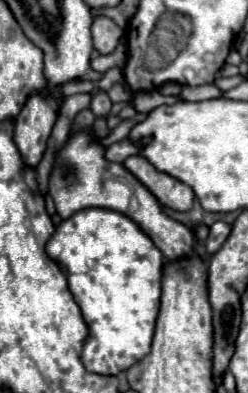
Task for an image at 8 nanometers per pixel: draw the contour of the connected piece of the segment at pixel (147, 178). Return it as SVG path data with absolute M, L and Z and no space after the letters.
M133 155L125 159L125 169L129 169L155 197L161 205L171 207L175 211L189 211L193 207L195 193L189 185L179 179L157 171L147 159L141 155Z

